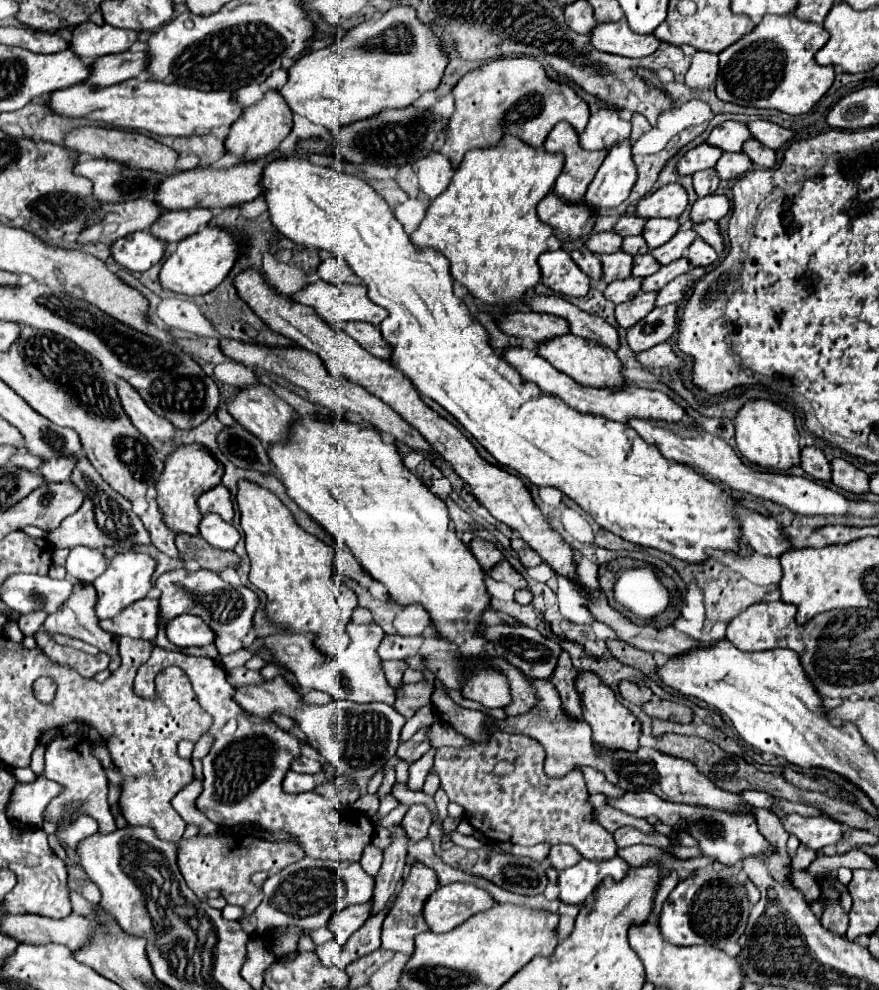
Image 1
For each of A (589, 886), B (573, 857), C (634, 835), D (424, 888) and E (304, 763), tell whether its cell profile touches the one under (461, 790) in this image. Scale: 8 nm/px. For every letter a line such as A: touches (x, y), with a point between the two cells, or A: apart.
A: touches (600, 859)
B: touches (570, 845)
C: touches (615, 840)
D: apart
E: apart

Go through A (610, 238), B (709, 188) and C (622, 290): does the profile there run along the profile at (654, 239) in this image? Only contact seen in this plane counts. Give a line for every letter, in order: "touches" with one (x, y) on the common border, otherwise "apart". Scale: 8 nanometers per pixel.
A: apart
B: apart
C: apart

